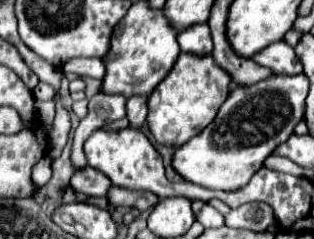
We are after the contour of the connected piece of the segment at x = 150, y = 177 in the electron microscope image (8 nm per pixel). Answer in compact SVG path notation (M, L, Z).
M124 128L116 134L96 130L84 142L84 152L86 152L88 166L106 174L110 178L112 186L128 188L128 190L148 190L148 192L154 192L160 198L183 196L192 199L196 197L196 194L192 196L192 190L196 192L196 188L199 188L197 185L183 179L178 183L166 180L162 156L156 152L156 148L148 142L148 138L140 130Z

